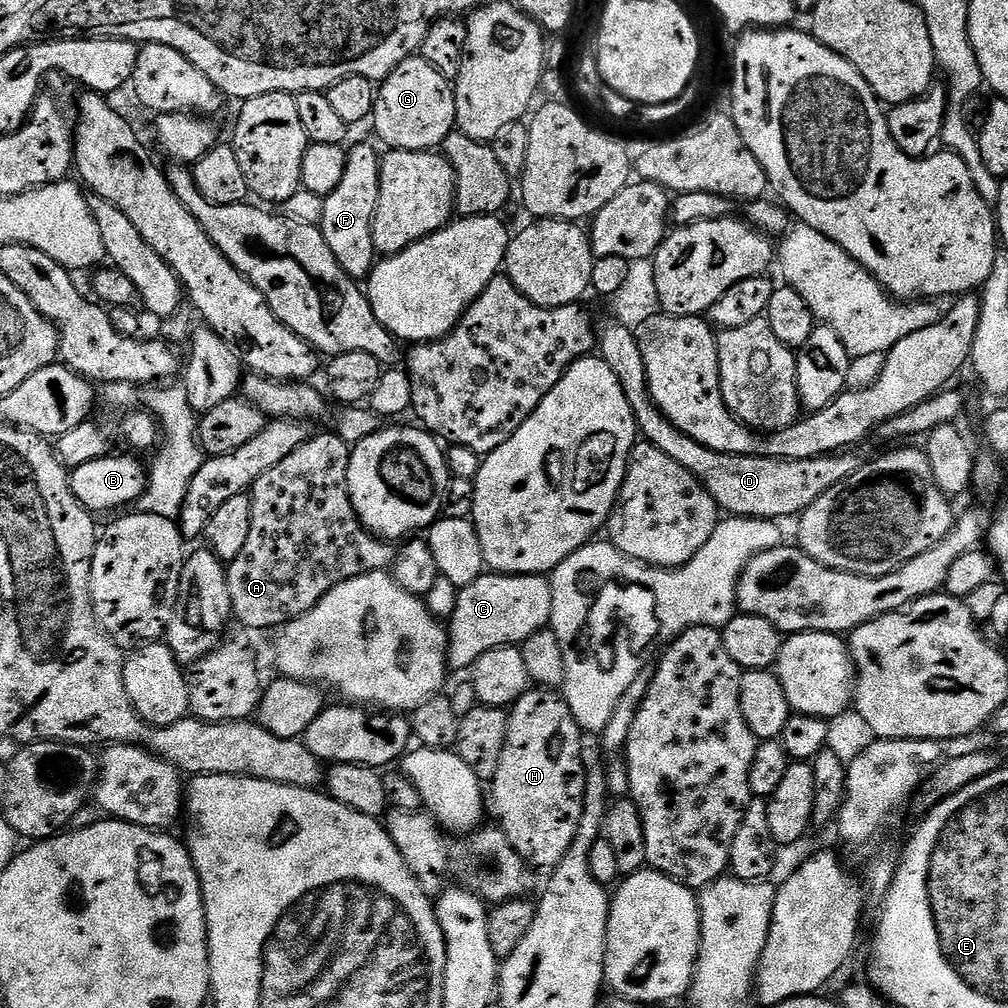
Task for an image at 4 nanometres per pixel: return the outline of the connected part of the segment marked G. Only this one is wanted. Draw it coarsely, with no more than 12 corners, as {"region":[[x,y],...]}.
{"region":[[417,54],[379,85],[370,124],[392,150],[439,149],[456,90]]}

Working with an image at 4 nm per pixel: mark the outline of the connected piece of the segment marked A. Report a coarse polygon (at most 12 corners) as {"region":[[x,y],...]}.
{"region":[[309,435],[252,483],[227,565],[243,628],[279,630],[395,543],[352,505],[352,448]]}

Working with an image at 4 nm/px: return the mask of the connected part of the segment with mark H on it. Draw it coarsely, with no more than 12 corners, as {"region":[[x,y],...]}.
{"region":[[539,686],[507,709],[490,782],[533,870],[566,858],[584,809],[582,729]]}

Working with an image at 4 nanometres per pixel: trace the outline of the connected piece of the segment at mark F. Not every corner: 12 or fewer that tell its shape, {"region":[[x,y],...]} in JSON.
{"region":[[349,147],[318,227],[338,266],[364,282],[378,263],[372,215],[382,156]]}

